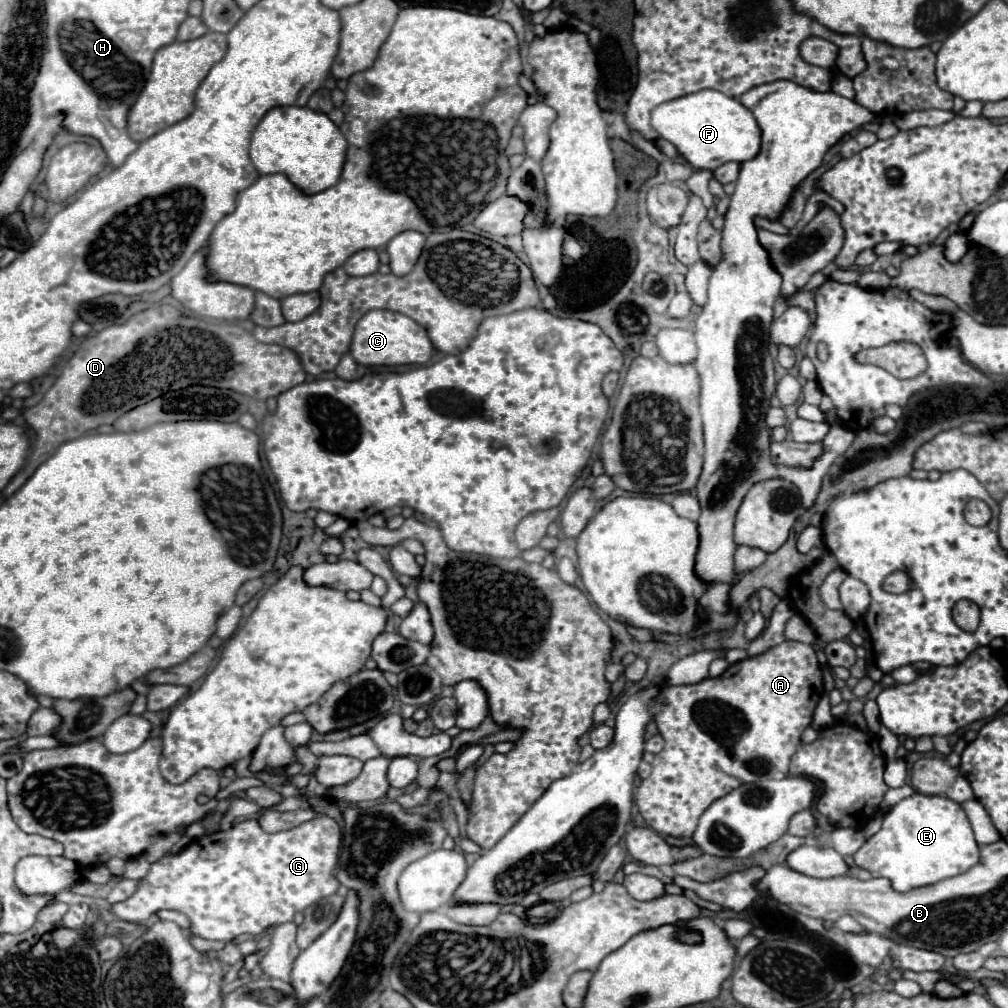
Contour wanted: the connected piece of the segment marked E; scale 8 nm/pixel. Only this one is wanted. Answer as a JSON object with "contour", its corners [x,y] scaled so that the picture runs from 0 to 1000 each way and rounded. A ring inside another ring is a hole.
{"contour":[[[915,787],[887,799],[877,809],[873,824],[847,846],[849,860],[863,864],[865,870],[881,872],[885,882],[893,886],[958,866],[970,854],[972,842],[956,803],[940,791],[917,791]]]}

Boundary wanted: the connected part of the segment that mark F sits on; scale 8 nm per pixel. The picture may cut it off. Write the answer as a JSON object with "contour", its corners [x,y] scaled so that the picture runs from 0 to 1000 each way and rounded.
{"contour":[[[696,88],[663,102],[653,104],[647,110],[647,126],[671,144],[673,152],[681,156],[687,166],[710,170],[722,160],[744,160],[754,152],[754,126],[742,106],[732,98],[722,96],[710,88]]]}

